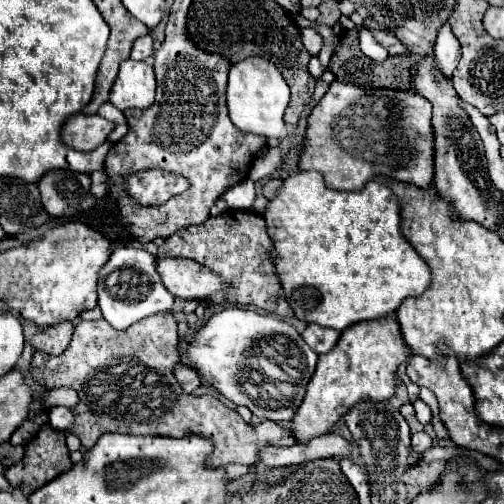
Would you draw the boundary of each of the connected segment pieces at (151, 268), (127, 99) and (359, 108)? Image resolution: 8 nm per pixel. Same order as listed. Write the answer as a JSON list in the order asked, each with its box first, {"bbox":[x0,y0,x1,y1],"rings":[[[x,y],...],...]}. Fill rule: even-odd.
[{"bbox":[98,246,174,330],"rings":[[[120,246],[114,248],[108,262],[98,272],[98,306],[102,308],[104,318],[116,330],[126,330],[134,322],[170,310],[174,296],[162,286],[156,272],[156,256],[144,248]]]},{"bbox":[108,60,154,110],"rings":[[[124,60],[120,64],[120,74],[110,90],[108,102],[112,102],[118,110],[126,108],[148,108],[154,102],[154,70],[146,62]]]},{"bbox":[300,80,434,190],"rings":[[[334,80],[322,100],[308,116],[306,138],[302,144],[300,170],[316,170],[332,190],[362,190],[374,176],[388,176],[392,180],[418,184],[430,188],[434,178],[434,134],[432,134],[432,106],[416,92],[402,90],[370,90]]]}]

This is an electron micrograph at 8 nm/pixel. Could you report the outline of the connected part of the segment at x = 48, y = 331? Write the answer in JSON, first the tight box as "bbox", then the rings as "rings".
{"bbox":[24,320,72,356],"rings":[[[24,320],[24,338],[28,344],[32,344],[36,350],[42,350],[46,354],[58,356],[62,354],[72,338],[72,324],[70,322],[62,322],[58,326],[50,326],[50,328],[38,328],[32,322]]]}

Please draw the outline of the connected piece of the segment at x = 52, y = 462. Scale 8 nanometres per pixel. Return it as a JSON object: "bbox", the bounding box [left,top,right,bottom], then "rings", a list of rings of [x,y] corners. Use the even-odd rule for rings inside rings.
{"bbox":[6,424,72,496],"rings":[[[44,424],[40,428],[40,432],[26,444],[26,452],[24,452],[22,462],[18,466],[10,466],[6,470],[6,478],[14,488],[20,488],[26,496],[30,496],[40,486],[54,480],[58,474],[70,470],[72,468],[70,464],[72,464],[72,460],[70,460],[68,448],[66,448],[66,434],[54,430],[50,424]]]}

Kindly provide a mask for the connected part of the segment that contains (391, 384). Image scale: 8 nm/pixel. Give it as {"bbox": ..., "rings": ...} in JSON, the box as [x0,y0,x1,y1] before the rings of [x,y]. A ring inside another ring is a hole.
{"bbox":[292,316,410,442],"rings":[[[384,316],[382,320],[366,320],[354,324],[342,332],[338,344],[318,358],[316,372],[308,382],[304,402],[300,404],[294,420],[292,432],[298,442],[308,442],[314,436],[326,434],[334,424],[350,410],[358,400],[388,400],[396,392],[396,372],[398,366],[408,358],[410,348],[402,338],[400,324],[394,316]]]}

